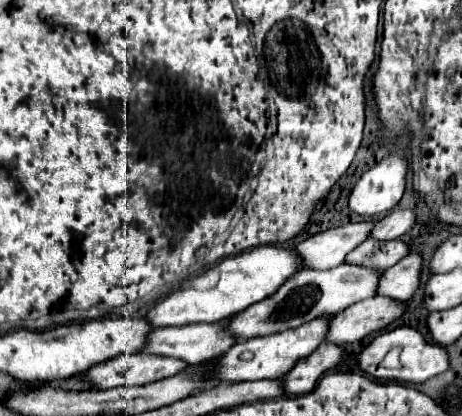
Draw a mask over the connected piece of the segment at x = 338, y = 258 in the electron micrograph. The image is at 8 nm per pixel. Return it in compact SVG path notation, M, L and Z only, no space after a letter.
M348 223L336 229L328 229L306 241L298 243L294 255L302 259L304 269L330 269L344 263L348 251L362 243L370 233L372 223Z

